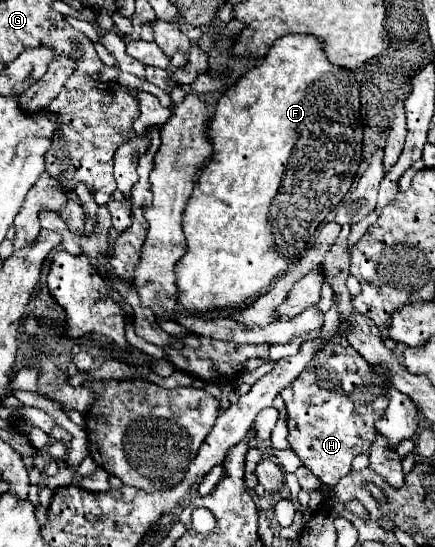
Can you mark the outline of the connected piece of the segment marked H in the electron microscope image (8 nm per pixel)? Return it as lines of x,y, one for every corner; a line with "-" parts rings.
326,344
314,360
302,370
302,376
294,380
288,388
280,392
288,406
288,442
290,448
298,454
302,464
322,480
326,486
334,486
336,482
344,478
350,472
350,462
358,454
368,454
370,446
376,440
376,430
374,422
378,416
384,414
386,410
386,384
378,380
378,374
372,370
370,364
362,360
354,348
342,348
340,344

